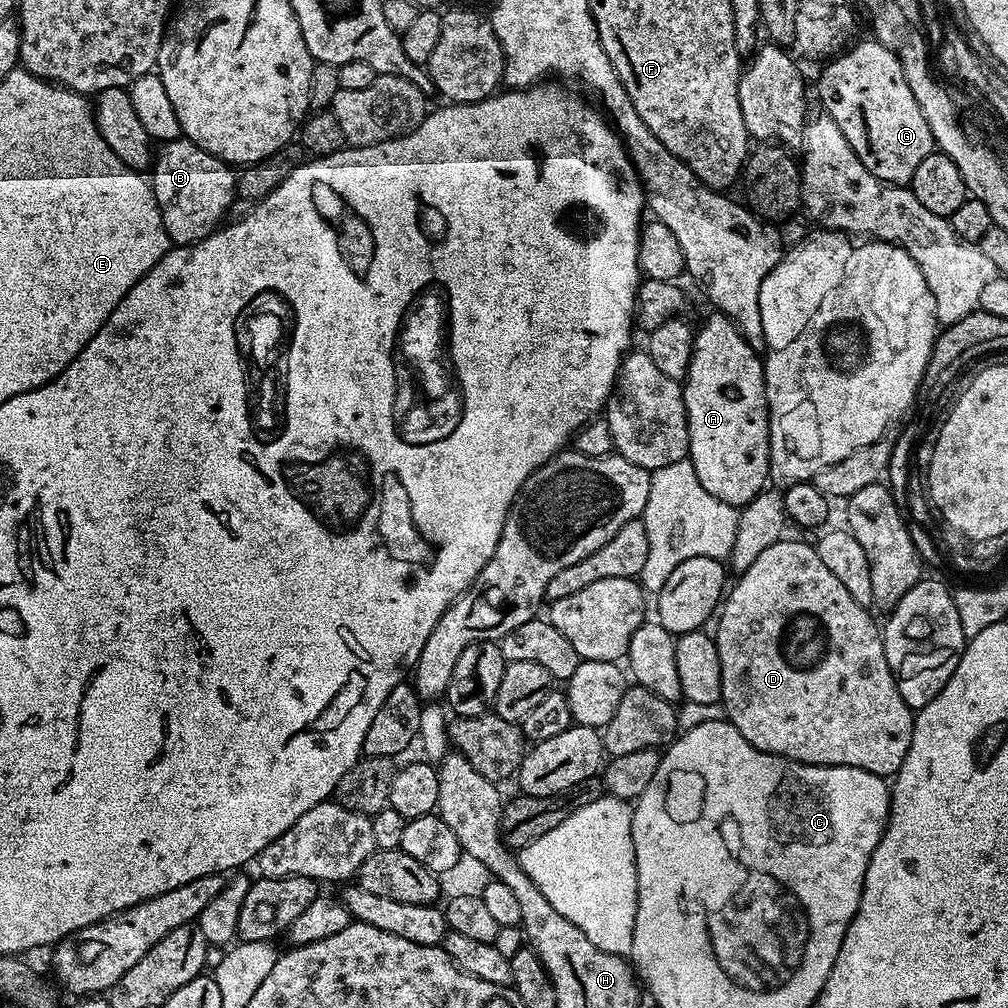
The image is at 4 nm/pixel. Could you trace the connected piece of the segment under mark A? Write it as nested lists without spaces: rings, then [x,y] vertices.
[[[712,314],[694,332],[688,379],[683,381],[684,405],[688,415],[688,455],[698,474],[698,482],[727,504],[743,506],[765,491],[768,474],[768,399],[764,385],[761,353],[751,348],[728,316]]]

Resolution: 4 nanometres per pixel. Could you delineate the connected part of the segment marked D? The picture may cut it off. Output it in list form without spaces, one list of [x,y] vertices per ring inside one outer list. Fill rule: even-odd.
[[[785,538],[774,546],[762,550],[758,558],[754,558],[754,566],[739,573],[736,585],[731,585],[719,613],[720,625],[714,631],[714,639],[718,646],[718,658],[722,662],[722,694],[720,699],[724,705],[724,715],[728,723],[733,724],[754,746],[763,752],[775,756],[785,756],[803,764],[849,764],[852,768],[861,768],[870,774],[878,774],[885,778],[895,777],[902,766],[912,741],[913,709],[906,706],[902,694],[898,694],[896,676],[890,670],[884,653],[884,637],[879,623],[872,621],[869,609],[865,605],[854,602],[850,598],[846,586],[826,570],[822,558],[818,558],[815,547],[811,543],[803,544],[800,540]]]

